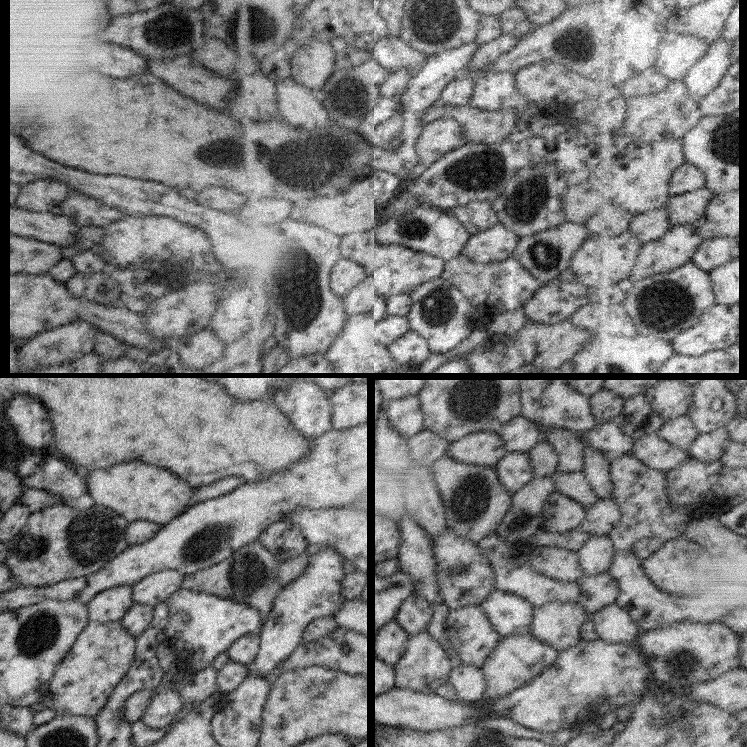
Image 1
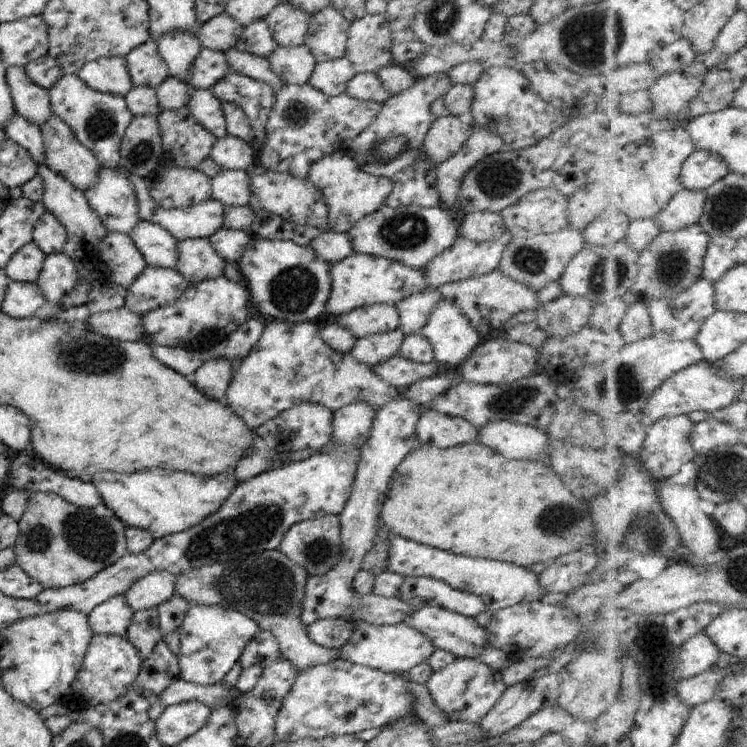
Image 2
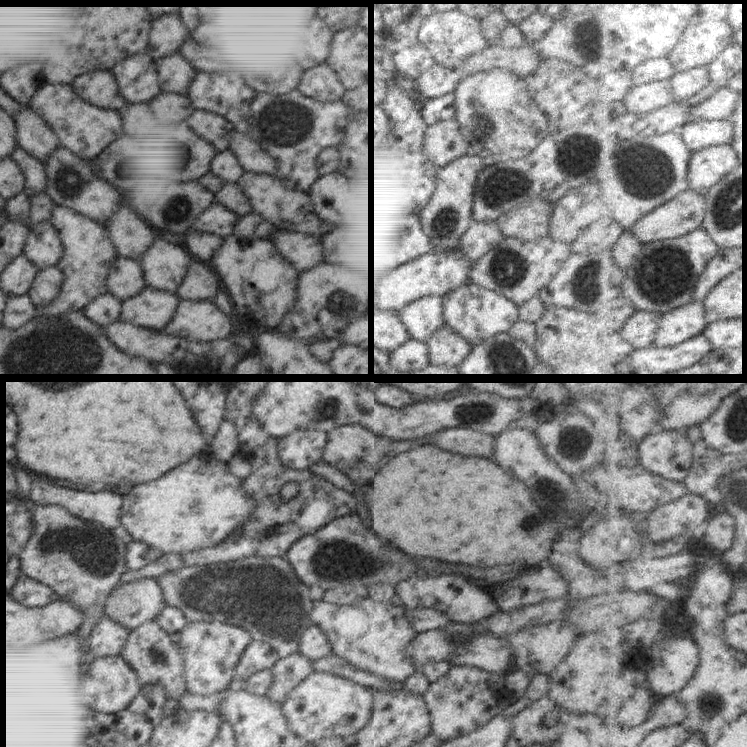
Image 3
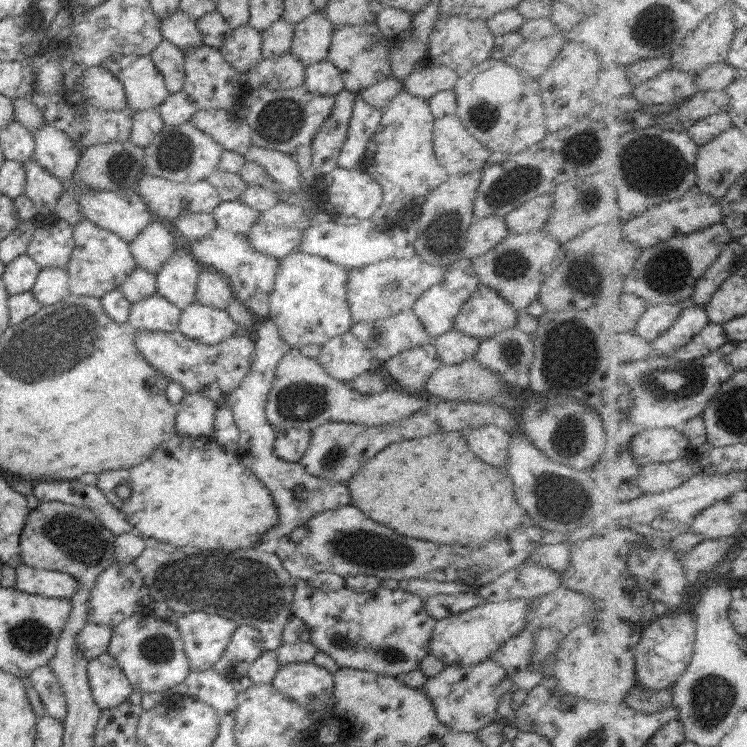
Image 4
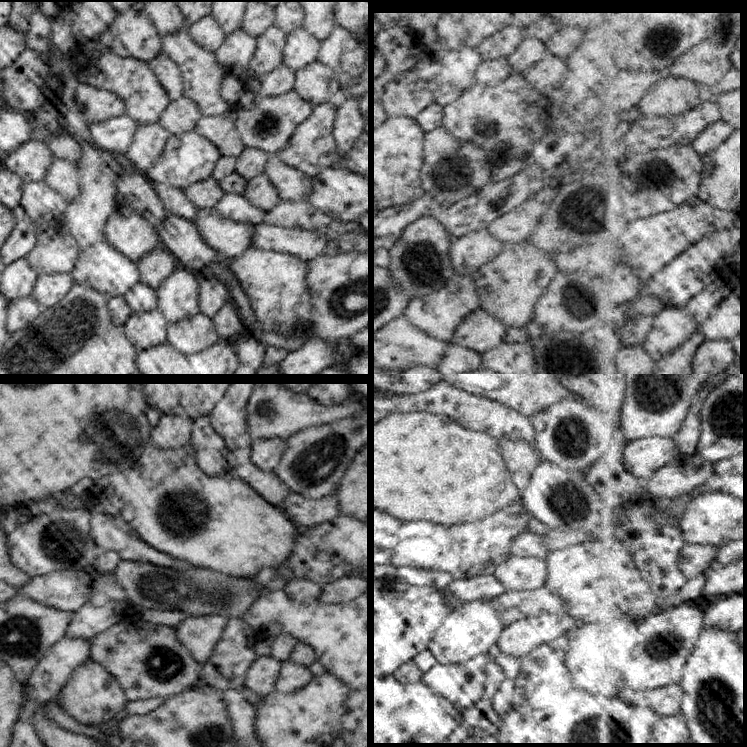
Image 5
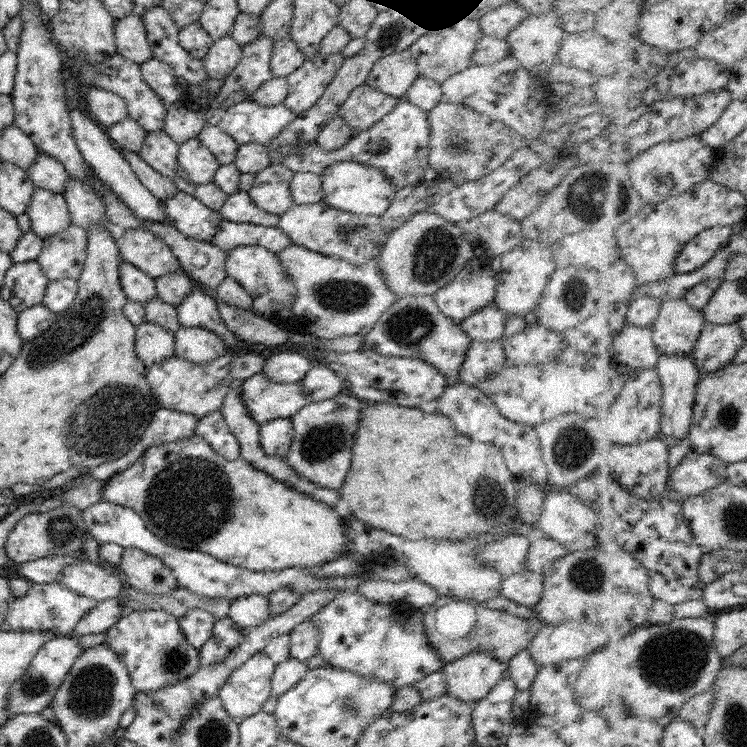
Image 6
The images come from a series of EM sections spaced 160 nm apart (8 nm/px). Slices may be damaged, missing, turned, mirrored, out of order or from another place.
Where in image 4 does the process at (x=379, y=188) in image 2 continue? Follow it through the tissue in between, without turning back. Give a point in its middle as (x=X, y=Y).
(x=343, y=193)

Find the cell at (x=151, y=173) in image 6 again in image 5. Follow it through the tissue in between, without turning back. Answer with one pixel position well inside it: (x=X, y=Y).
(x=171, y=198)

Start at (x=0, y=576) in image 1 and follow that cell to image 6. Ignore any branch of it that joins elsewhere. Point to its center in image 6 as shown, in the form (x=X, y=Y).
(x=98, y=582)

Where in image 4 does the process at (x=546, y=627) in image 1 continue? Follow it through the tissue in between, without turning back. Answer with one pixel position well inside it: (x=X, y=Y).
(x=212, y=290)

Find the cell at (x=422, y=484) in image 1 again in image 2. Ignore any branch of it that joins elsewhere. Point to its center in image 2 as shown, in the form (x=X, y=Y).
(x=65, y=154)

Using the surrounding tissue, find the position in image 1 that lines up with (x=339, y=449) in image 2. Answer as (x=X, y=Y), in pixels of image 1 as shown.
(x=324, y=450)

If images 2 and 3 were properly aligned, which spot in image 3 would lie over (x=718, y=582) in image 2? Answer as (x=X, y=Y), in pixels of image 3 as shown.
(x=718, y=591)

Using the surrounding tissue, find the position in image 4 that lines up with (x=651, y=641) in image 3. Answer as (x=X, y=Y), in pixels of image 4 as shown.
(x=651, y=632)

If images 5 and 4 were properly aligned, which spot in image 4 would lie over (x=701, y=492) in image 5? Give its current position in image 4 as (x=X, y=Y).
(x=710, y=486)

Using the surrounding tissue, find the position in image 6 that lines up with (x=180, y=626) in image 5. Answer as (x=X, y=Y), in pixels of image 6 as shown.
(x=180, y=620)

